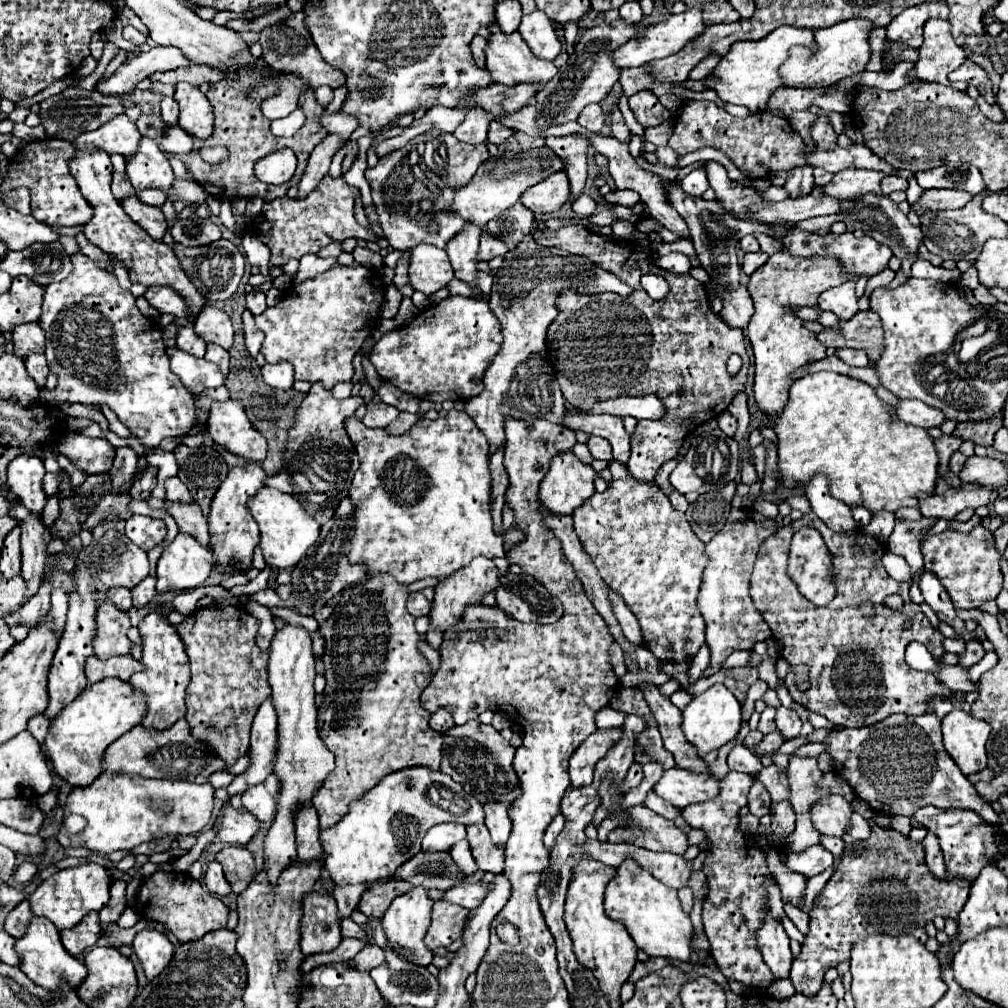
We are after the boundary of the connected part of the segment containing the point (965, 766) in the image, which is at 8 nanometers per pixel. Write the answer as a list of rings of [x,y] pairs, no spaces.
[[[959,706],[943,718],[945,750],[951,754],[951,758],[965,776],[979,772],[987,766],[985,744],[989,734],[991,726],[985,720],[975,718]]]

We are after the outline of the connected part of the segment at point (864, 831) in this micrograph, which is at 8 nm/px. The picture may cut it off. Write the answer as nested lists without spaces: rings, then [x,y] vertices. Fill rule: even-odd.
[[[853,812],[851,822],[849,822],[849,828],[847,828],[847,834],[853,836],[855,840],[869,838],[869,824],[867,824],[867,820],[859,812]]]

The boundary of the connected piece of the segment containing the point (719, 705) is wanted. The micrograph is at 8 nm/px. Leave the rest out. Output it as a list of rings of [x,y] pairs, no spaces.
[[[713,684],[703,694],[693,696],[689,706],[683,710],[683,724],[681,724],[683,734],[693,746],[697,746],[699,752],[711,752],[721,748],[725,742],[737,736],[739,726],[741,726],[741,704],[723,684]]]

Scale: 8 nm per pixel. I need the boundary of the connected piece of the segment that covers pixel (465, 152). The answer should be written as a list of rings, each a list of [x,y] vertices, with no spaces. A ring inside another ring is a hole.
[[[415,136],[413,140],[407,142],[407,146],[381,156],[377,166],[365,170],[365,178],[371,184],[371,196],[375,210],[379,214],[383,236],[395,250],[411,250],[421,242],[445,248],[447,242],[465,228],[465,220],[441,214],[441,210],[449,206],[453,186],[465,186],[465,182],[469,182],[469,178],[473,178],[473,174],[477,172],[477,166],[489,158],[489,150],[485,142],[481,144],[457,142],[457,146],[449,148],[449,162],[445,176],[443,170],[439,170],[439,166],[433,160],[429,140],[425,140],[423,158],[417,160],[417,136]]]

